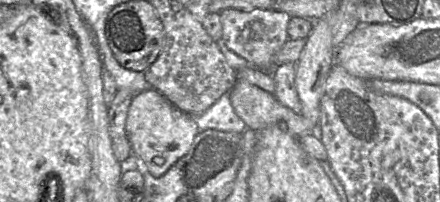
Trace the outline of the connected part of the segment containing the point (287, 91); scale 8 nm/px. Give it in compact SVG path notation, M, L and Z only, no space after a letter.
M296 64L274 66L271 71L275 83L274 97L286 108L301 114L302 106L295 85Z

